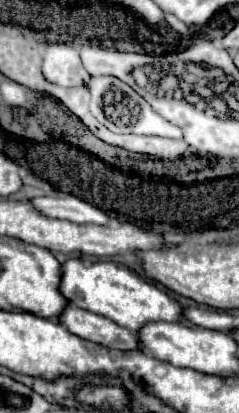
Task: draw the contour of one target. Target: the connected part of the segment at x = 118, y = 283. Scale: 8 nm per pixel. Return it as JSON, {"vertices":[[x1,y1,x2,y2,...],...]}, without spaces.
{"vertices":[[68,259,62,265,60,291,74,307,104,315,134,333,140,331,142,325,154,321,170,321,170,323,182,323,194,327,194,323,184,315,188,309,186,305,170,299,166,291,160,291,154,283,144,281,136,271,114,261,86,263,82,259]]}

